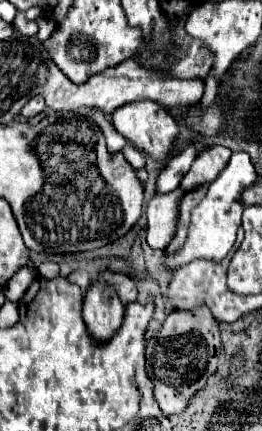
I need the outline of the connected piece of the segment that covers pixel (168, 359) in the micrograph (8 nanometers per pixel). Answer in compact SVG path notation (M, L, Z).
M209 308L173 310L163 322L161 330L147 342L147 372L153 380L153 394L163 414L179 414L187 408L189 400L207 384L219 364L219 322L211 316Z

